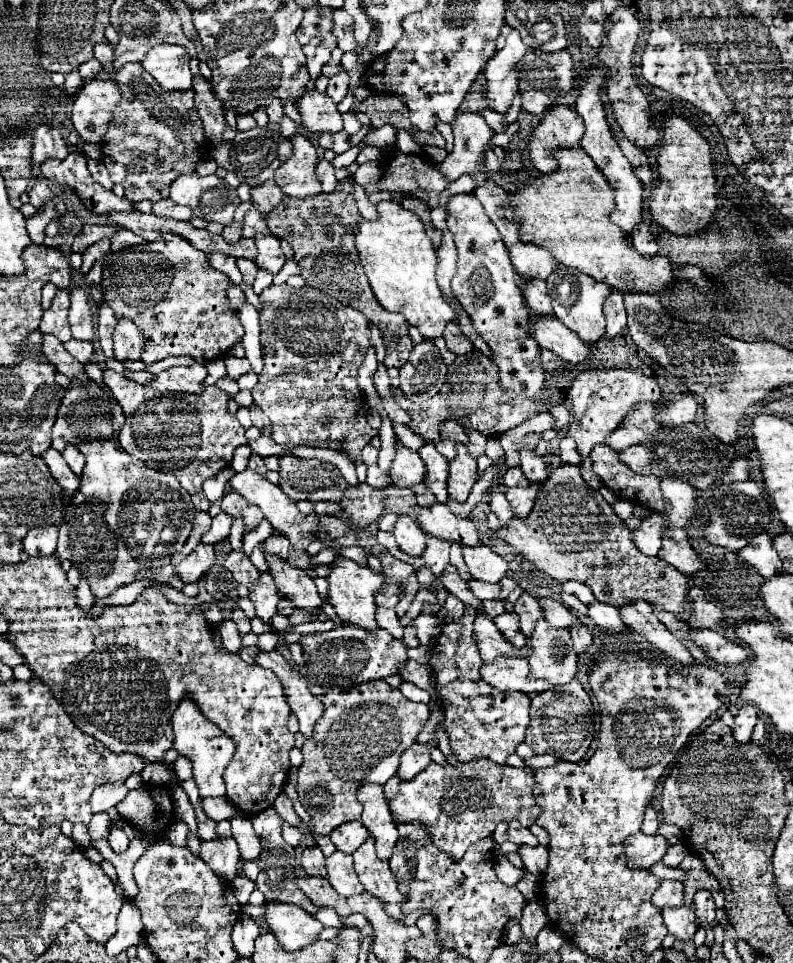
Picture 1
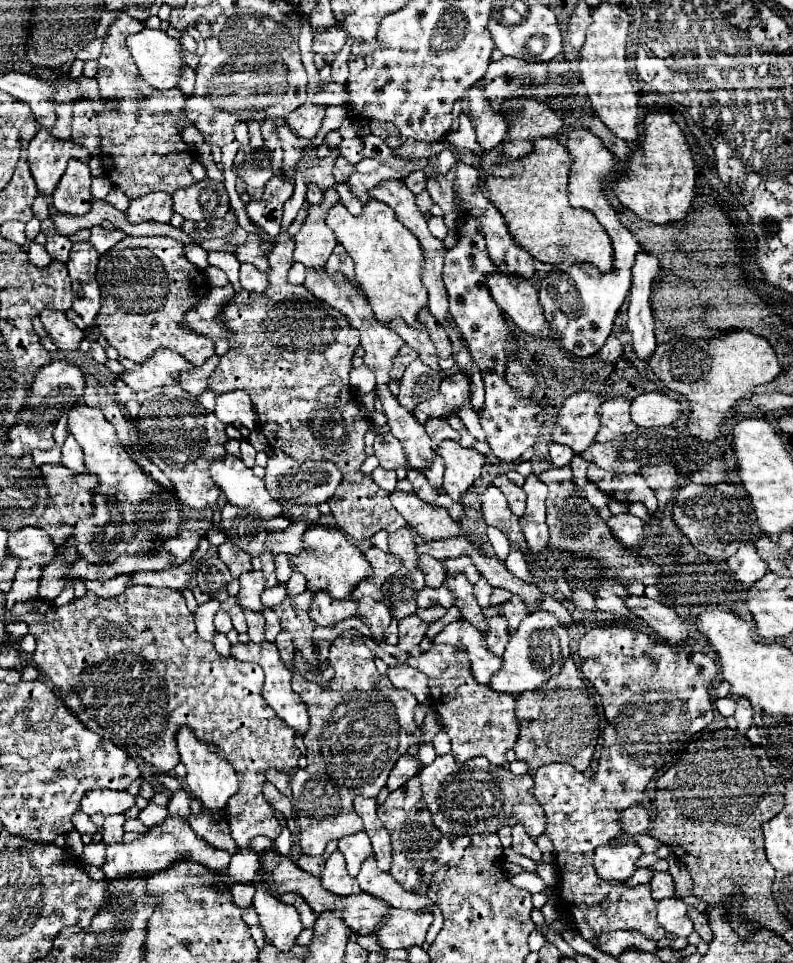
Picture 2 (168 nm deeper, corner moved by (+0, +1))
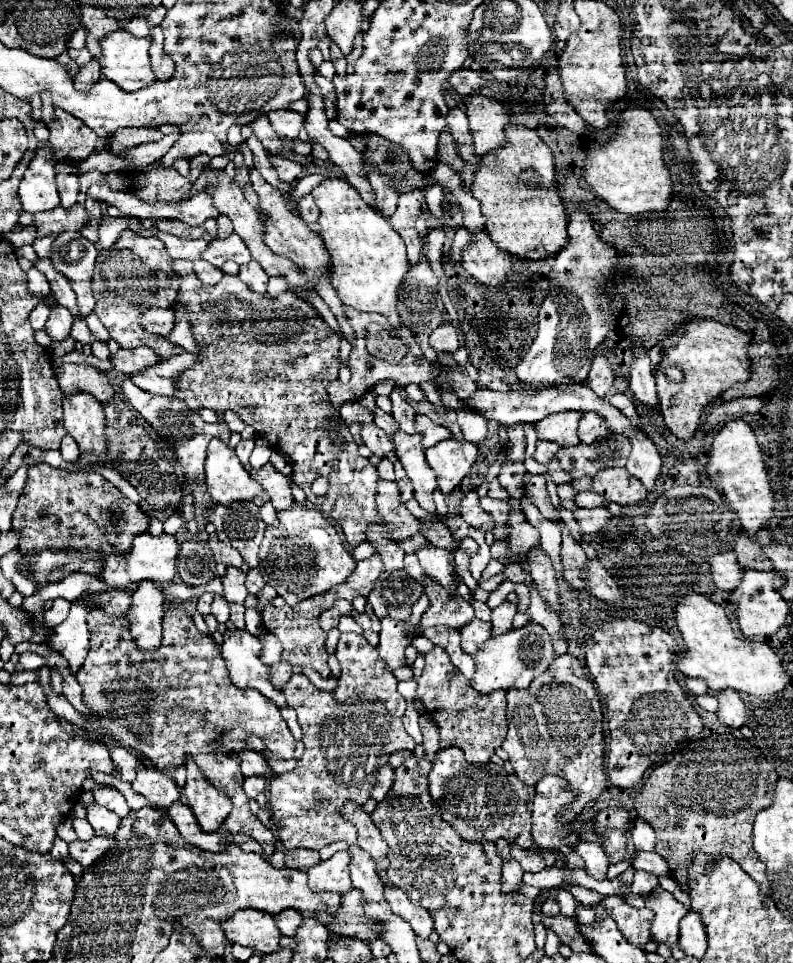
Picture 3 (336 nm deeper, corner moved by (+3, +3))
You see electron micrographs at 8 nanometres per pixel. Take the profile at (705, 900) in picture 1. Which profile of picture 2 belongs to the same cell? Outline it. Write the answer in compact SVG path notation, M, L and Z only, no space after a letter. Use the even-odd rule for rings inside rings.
M689 908L689 910L687 910L687 918L693 922L695 932L701 936L701 940L703 940L703 942L711 942L713 932L711 932L711 928L709 928L709 922L707 922L705 914L701 914L701 912Z

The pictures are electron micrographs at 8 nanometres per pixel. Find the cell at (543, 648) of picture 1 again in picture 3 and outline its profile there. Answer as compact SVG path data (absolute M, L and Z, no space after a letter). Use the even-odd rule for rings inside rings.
M530 622L522 628L512 628L506 634L492 636L490 640L486 640L486 644L482 644L478 654L474 656L476 674L470 680L470 684L474 690L478 690L482 694L488 694L494 690L526 688L526 686L530 686L530 682L536 676L540 676L554 662L554 658L556 658L556 654L554 654L550 634L546 632L544 626Z

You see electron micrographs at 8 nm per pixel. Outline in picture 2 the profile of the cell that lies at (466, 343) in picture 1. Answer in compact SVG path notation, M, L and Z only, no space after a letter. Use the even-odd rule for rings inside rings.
M421 308L421 312L417 314L417 320L426 324L427 331L431 334L431 340L435 344L435 354L439 358L449 358L453 354L451 352L451 340L447 336L447 332L443 330L443 326L429 312L429 308Z

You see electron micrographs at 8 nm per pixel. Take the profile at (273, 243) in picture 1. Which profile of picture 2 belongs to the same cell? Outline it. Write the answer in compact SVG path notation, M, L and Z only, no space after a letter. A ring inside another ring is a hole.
M249 232L247 234L247 240L235 250L235 258L239 262L249 262L253 264L255 268L259 268L261 272L267 272L269 270L269 262L267 258L261 258L261 250L257 250L257 234Z

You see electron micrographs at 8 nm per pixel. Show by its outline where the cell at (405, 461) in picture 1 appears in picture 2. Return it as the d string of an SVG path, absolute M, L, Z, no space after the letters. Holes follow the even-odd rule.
M389 432L377 434L373 448L375 448L375 456L379 458L379 464L383 468L395 470L399 466L407 466L401 442L397 442L397 438L393 438Z

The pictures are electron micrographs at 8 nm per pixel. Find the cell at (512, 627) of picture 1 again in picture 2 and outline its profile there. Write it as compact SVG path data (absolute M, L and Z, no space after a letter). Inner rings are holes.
M501 616L489 618L489 634L485 634L487 650L495 656L501 656L505 652L505 642L509 642L507 634L507 622Z

